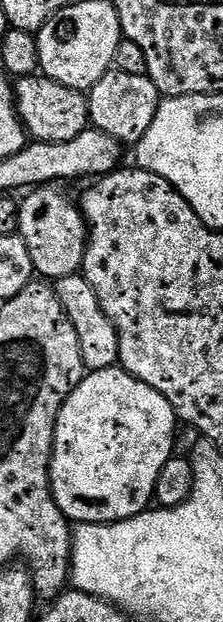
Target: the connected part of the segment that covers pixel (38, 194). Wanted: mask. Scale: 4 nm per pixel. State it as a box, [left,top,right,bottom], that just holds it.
[17,186,89,282]

